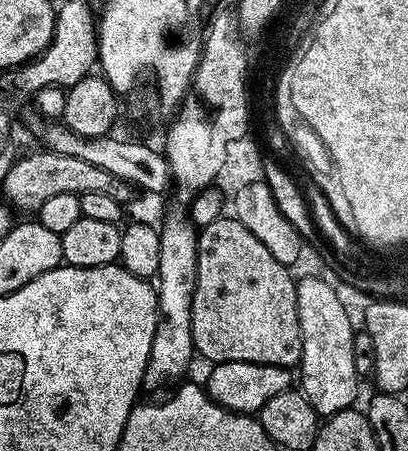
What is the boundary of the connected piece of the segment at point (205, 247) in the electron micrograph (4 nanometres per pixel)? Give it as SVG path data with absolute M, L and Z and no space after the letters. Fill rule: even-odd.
M223 217L198 233L198 272L196 293L192 297L192 337L199 356L211 364L224 361L252 361L260 365L297 368L302 362L302 334L296 309L298 284L291 268L286 267L240 221Z

